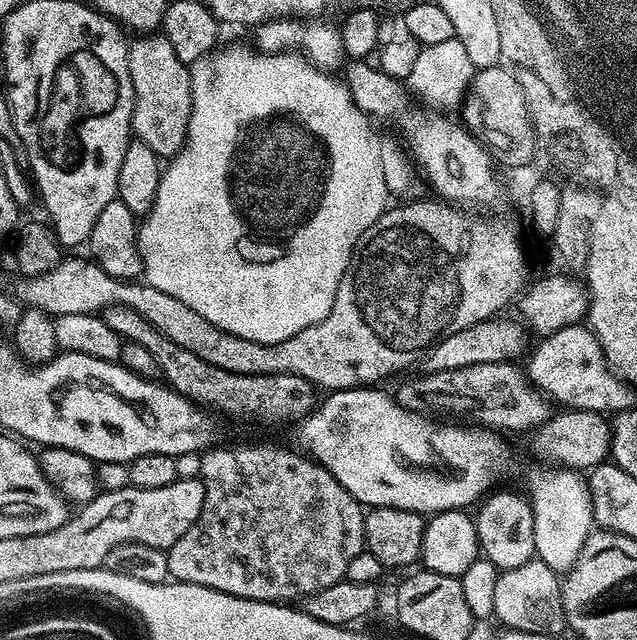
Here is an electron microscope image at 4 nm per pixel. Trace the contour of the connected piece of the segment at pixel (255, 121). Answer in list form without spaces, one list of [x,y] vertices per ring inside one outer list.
[[[251,45],[216,50],[191,67],[193,105],[187,122],[187,138],[168,162],[171,164],[162,168],[151,212],[137,227],[139,255],[143,258],[142,274],[146,282],[161,289],[161,293],[169,293],[169,297],[177,297],[177,301],[185,301],[185,305],[189,305],[189,309],[197,309],[205,321],[213,321],[213,325],[249,341],[280,343],[301,333],[309,325],[320,323],[331,312],[341,277],[351,263],[355,247],[389,207],[389,192],[381,169],[381,138],[371,128],[372,120],[352,101],[346,82],[335,77],[314,67],[298,53],[268,53]]]

